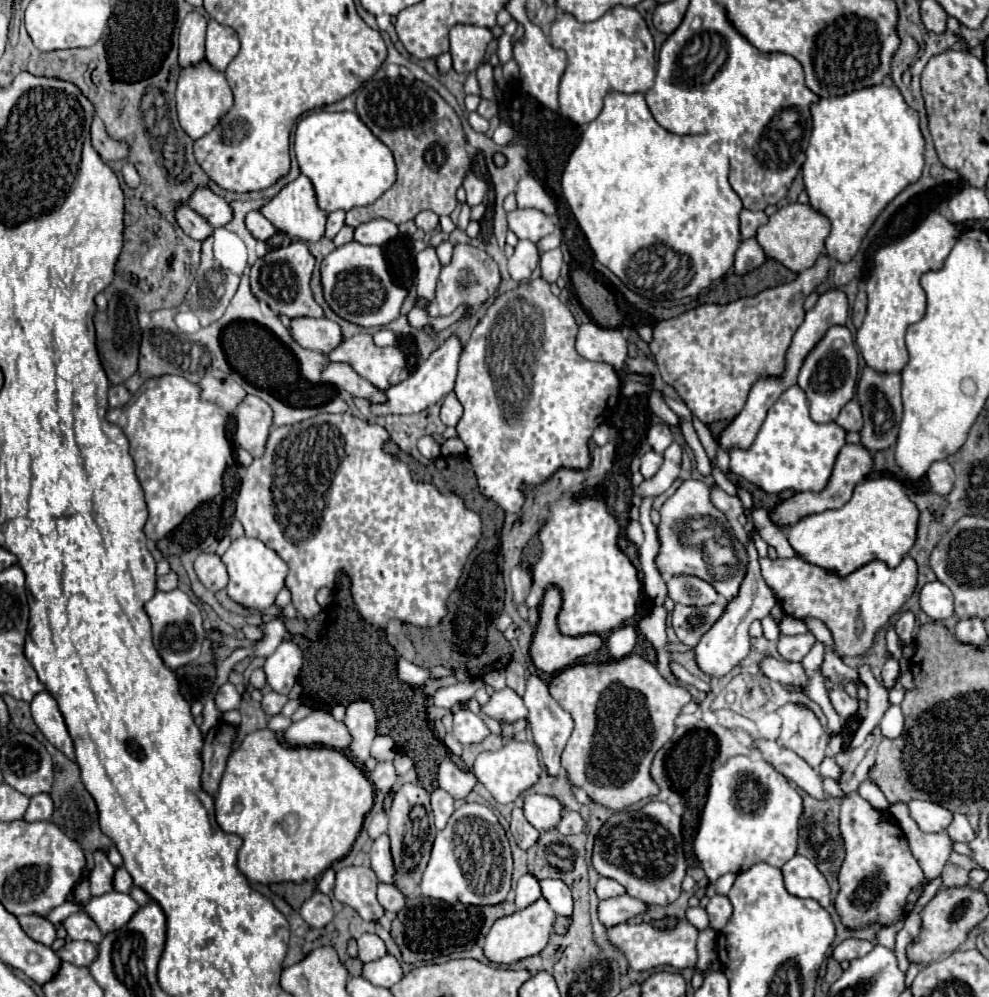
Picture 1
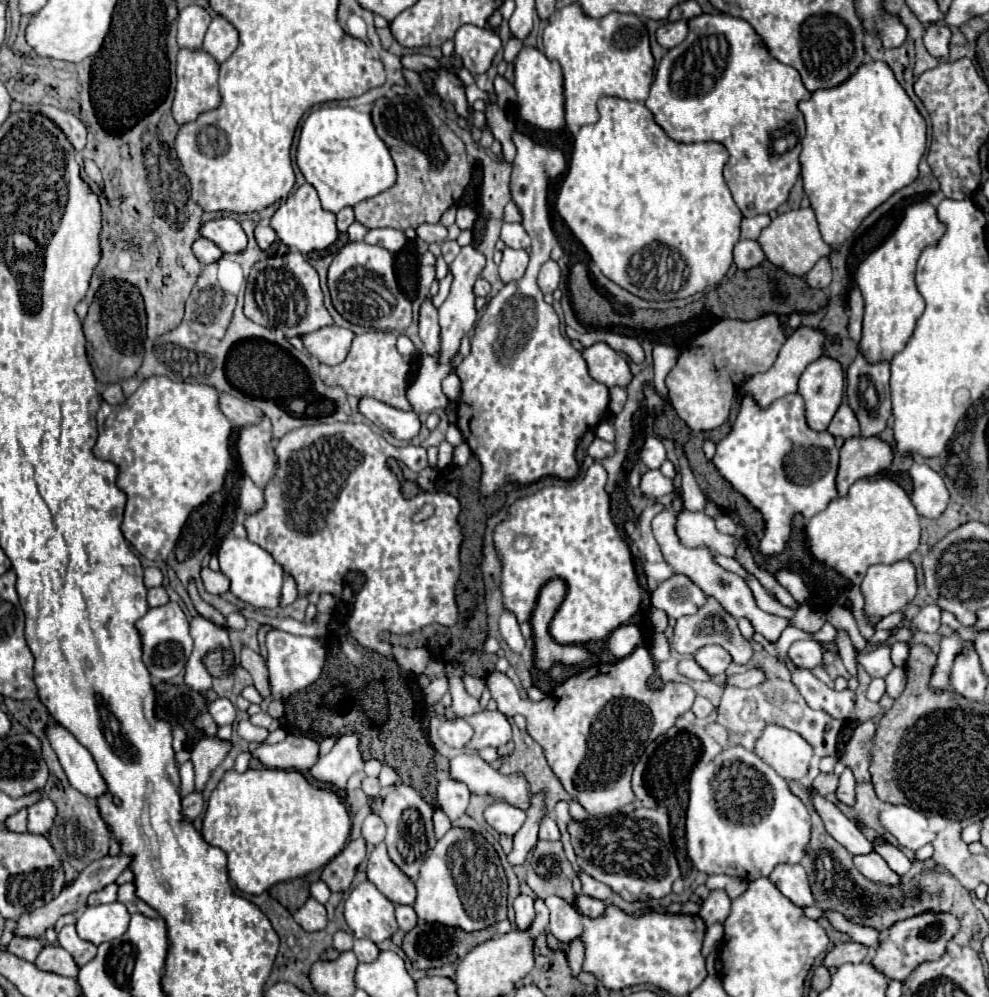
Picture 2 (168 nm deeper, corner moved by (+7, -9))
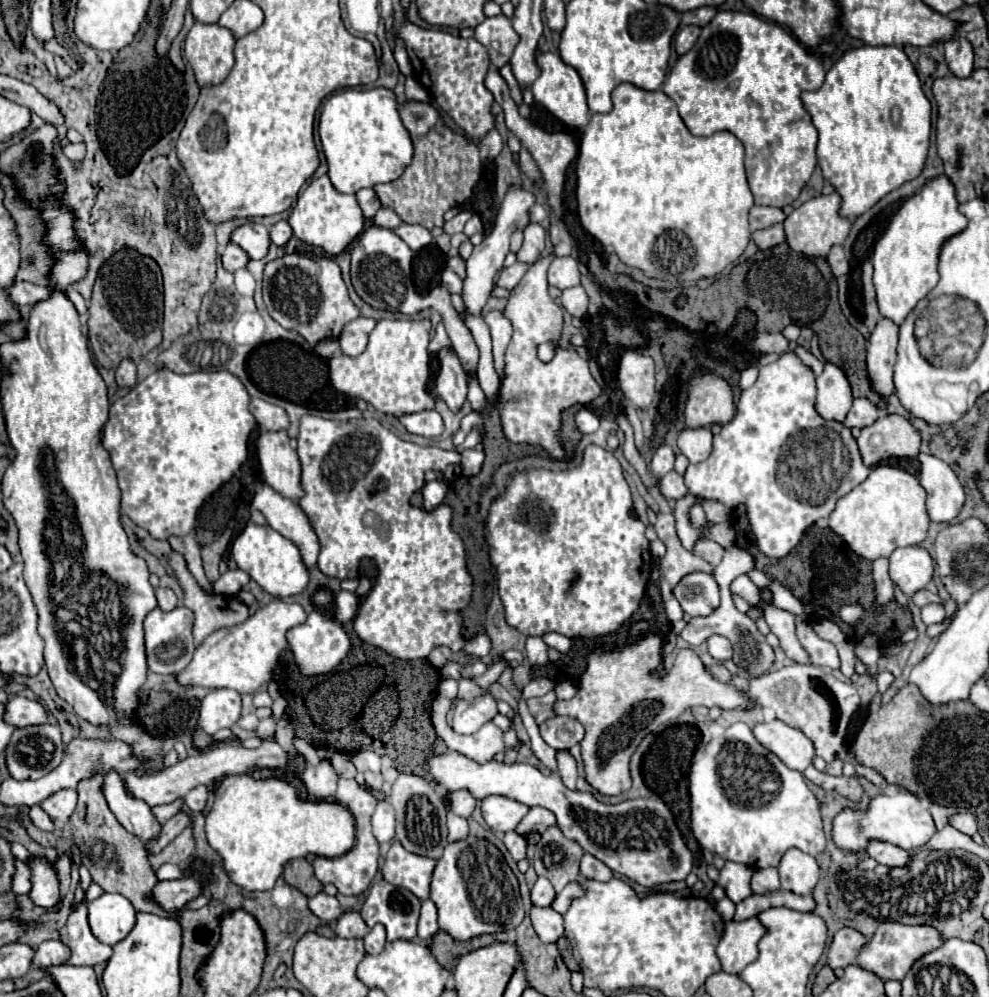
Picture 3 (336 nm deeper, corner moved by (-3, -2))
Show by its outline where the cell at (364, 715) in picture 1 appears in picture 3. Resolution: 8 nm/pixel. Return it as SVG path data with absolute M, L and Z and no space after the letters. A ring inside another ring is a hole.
M323 759L319 765L307 767L305 773L301 775L301 781L303 781L309 797L325 799L325 797L335 795L339 773L335 771L335 767L327 759Z

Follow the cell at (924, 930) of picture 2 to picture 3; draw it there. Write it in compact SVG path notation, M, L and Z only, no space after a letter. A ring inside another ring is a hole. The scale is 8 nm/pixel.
M883 921L877 927L875 937L861 949L861 953L857 957L857 965L873 971L875 975L879 975L885 981L887 979L899 979L901 981L901 977L905 977L905 973L909 973L909 969L925 953L931 953L933 949L939 949L941 945L943 945L941 931L931 927L931 925L903 925L897 921Z

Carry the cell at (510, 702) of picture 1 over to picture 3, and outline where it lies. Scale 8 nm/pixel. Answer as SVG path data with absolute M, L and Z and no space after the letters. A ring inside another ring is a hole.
M433 717L433 725L435 725L435 733L447 743L449 751L467 755L467 757L475 759L477 763L485 763L485 761L493 759L495 753L505 751L503 731L497 725L493 725L491 721L485 723L473 735L459 735L453 729L449 729L447 725L441 725L439 721L435 721L435 717Z

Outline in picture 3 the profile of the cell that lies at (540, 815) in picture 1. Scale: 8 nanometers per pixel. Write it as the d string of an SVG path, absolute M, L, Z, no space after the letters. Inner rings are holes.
M491 795L491 797L483 799L481 813L491 829L505 833L505 831L515 829L521 823L521 817L525 817L525 813L529 813L529 807L519 801L507 799L507 797Z

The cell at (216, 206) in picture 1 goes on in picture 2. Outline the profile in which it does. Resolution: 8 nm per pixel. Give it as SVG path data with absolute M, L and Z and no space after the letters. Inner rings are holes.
M217 218L209 220L201 226L201 236L215 242L223 252L243 252L247 248L247 236L241 228L241 224L233 218Z

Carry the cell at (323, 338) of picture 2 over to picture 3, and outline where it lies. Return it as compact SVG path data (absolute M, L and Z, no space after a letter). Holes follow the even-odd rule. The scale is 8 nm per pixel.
M357 317L345 325L345 329L339 335L339 345L345 355L359 355L367 347L367 337L375 327L375 319Z

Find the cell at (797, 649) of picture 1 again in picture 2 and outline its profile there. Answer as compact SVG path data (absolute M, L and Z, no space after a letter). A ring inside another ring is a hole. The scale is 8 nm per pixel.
M797 640L789 648L789 656L799 668L817 668L821 666L823 650L815 640Z

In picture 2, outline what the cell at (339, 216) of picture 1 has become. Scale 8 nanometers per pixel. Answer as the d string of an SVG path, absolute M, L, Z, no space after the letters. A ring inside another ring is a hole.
M347 206L347 208L343 208L343 210L337 212L337 228L339 228L341 234L345 234L347 228L349 228L353 222L355 222L355 212L353 212L351 206Z

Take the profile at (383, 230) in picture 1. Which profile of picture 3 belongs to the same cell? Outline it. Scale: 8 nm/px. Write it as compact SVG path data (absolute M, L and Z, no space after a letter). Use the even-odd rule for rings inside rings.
M403 223L403 225L399 225L399 227L395 227L393 229L413 251L419 251L421 247L427 247L429 243L431 243L431 233L429 233L429 229L425 229L425 227L421 227L421 225L407 225L407 223Z

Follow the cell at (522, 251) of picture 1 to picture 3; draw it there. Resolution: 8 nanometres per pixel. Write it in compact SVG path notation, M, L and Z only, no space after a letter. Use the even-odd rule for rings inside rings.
M529 223L525 227L525 241L517 253L517 261L521 263L535 263L545 249L545 229L537 223Z

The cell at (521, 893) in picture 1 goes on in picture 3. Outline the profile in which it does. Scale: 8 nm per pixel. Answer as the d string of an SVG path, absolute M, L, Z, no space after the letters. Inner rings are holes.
M533 905L531 923L543 943L553 943L563 935L563 917L551 907Z

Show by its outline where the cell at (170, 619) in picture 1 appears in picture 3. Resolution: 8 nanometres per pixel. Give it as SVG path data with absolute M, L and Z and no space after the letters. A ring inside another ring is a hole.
M183 605L175 607L173 611L161 611L159 607L153 609L145 617L145 647L147 647L147 665L149 671L161 675L173 675L185 669L195 653L193 643L193 611L185 609Z

